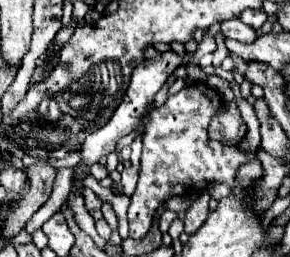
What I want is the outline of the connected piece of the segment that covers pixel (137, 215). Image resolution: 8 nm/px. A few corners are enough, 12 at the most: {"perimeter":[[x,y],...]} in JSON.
{"perimeter":[[190,84],[150,112],[128,208],[140,240],[164,200],[234,186],[256,158],[208,138],[222,100]]}

